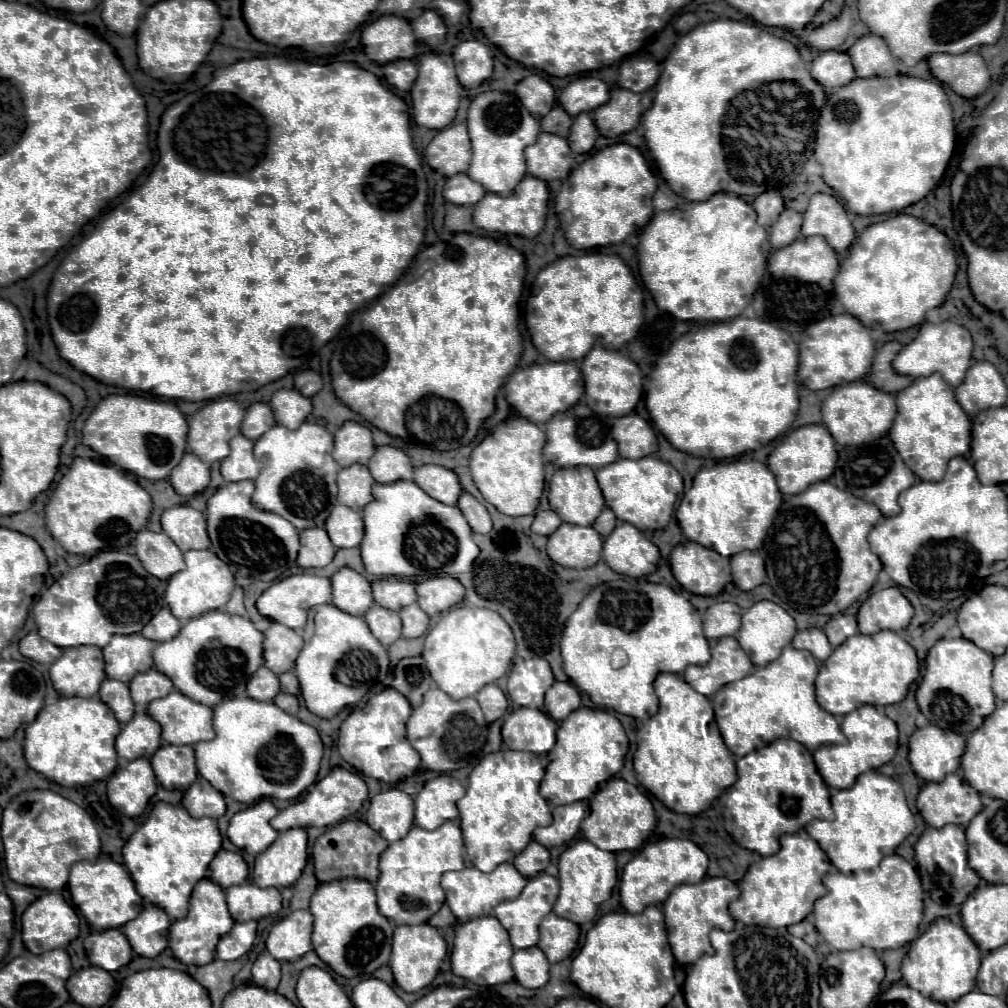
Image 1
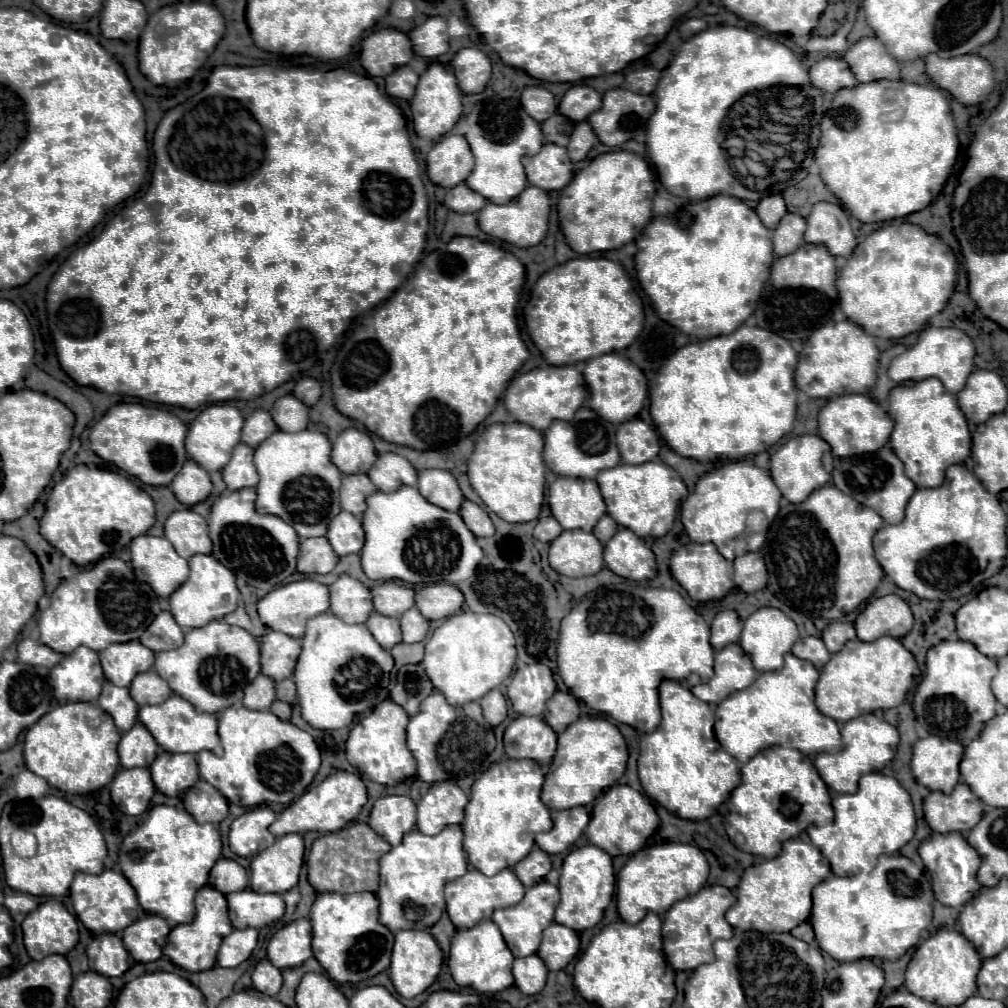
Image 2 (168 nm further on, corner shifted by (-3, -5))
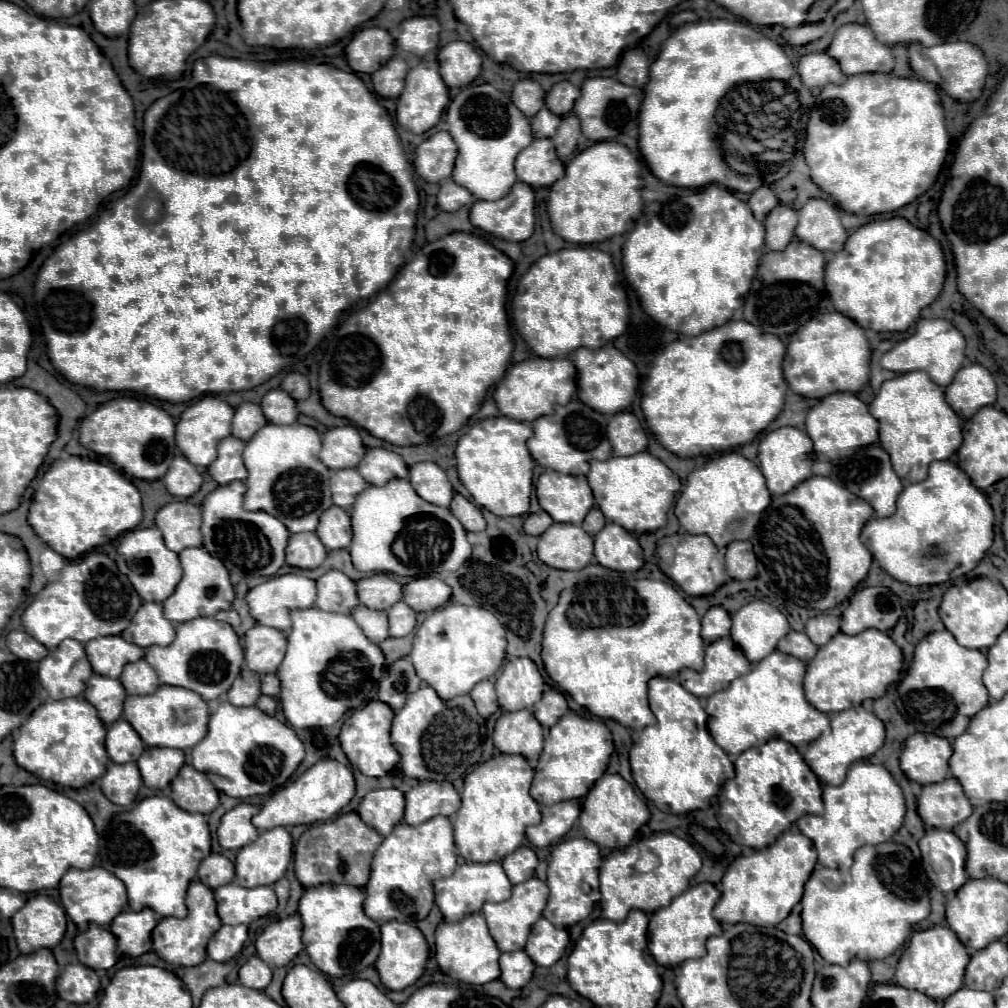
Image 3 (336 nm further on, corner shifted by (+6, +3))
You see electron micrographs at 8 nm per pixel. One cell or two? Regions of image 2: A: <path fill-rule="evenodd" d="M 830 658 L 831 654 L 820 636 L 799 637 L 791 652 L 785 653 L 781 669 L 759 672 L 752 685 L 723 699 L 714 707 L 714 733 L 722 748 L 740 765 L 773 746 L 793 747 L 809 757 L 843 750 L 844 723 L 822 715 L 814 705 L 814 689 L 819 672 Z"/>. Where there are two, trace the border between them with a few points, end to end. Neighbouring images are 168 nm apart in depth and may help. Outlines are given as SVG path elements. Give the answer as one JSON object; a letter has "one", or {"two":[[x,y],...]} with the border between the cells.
{"A":{"two":[[790,652],[802,659],[808,660],[819,671]]}}

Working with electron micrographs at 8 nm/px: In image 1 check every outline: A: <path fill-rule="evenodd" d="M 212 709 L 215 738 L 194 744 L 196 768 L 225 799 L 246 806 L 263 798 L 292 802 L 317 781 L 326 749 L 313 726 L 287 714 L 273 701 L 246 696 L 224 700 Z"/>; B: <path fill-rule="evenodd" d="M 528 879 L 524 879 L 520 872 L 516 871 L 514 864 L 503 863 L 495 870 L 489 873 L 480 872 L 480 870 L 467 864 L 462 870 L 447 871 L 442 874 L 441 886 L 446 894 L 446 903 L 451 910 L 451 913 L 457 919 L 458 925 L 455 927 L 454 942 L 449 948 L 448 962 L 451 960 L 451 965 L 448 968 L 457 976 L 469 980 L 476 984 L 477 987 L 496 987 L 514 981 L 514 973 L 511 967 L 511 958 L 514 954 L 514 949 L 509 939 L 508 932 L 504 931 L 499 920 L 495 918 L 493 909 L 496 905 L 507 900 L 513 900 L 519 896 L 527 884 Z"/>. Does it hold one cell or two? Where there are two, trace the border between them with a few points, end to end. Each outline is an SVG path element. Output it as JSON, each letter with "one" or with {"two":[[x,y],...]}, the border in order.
{"A":"one","B":{"two":[[491,915],[481,915],[468,919],[458,925]]}}

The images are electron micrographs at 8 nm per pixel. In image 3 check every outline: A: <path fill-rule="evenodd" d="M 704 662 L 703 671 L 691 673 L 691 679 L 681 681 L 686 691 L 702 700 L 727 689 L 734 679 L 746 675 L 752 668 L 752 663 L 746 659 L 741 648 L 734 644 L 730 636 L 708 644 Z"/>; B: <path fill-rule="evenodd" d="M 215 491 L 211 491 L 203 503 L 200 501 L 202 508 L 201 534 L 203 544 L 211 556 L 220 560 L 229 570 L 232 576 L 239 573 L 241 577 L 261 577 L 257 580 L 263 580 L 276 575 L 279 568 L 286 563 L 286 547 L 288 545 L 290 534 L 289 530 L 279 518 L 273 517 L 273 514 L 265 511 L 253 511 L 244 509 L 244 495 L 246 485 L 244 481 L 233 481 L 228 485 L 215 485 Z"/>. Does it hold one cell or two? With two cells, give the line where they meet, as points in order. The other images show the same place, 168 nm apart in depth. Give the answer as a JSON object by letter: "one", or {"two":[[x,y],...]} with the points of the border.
{"A":"one","B":"one"}

